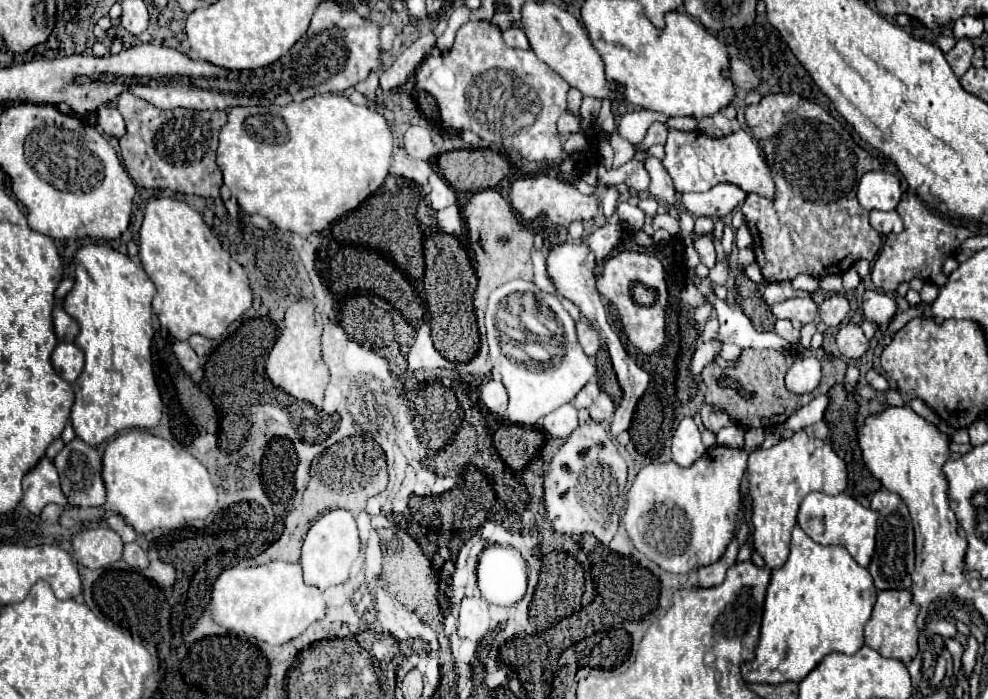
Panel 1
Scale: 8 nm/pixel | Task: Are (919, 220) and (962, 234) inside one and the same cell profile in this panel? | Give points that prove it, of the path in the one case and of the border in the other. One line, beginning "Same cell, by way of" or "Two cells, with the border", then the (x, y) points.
Same cell, by way of (933, 222)

